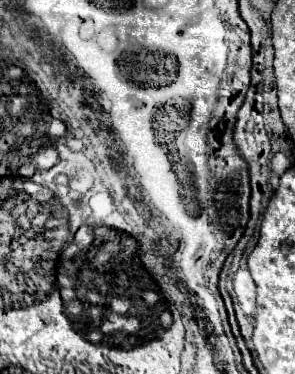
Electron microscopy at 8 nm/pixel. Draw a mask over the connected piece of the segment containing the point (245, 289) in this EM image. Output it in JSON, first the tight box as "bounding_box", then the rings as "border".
{"bounding_box":[234,271,256,317],"border":[[[236,271],[236,281],[234,281],[234,291],[238,295],[238,301],[242,305],[242,311],[252,317],[256,311],[256,283],[250,277],[248,271]]]}

